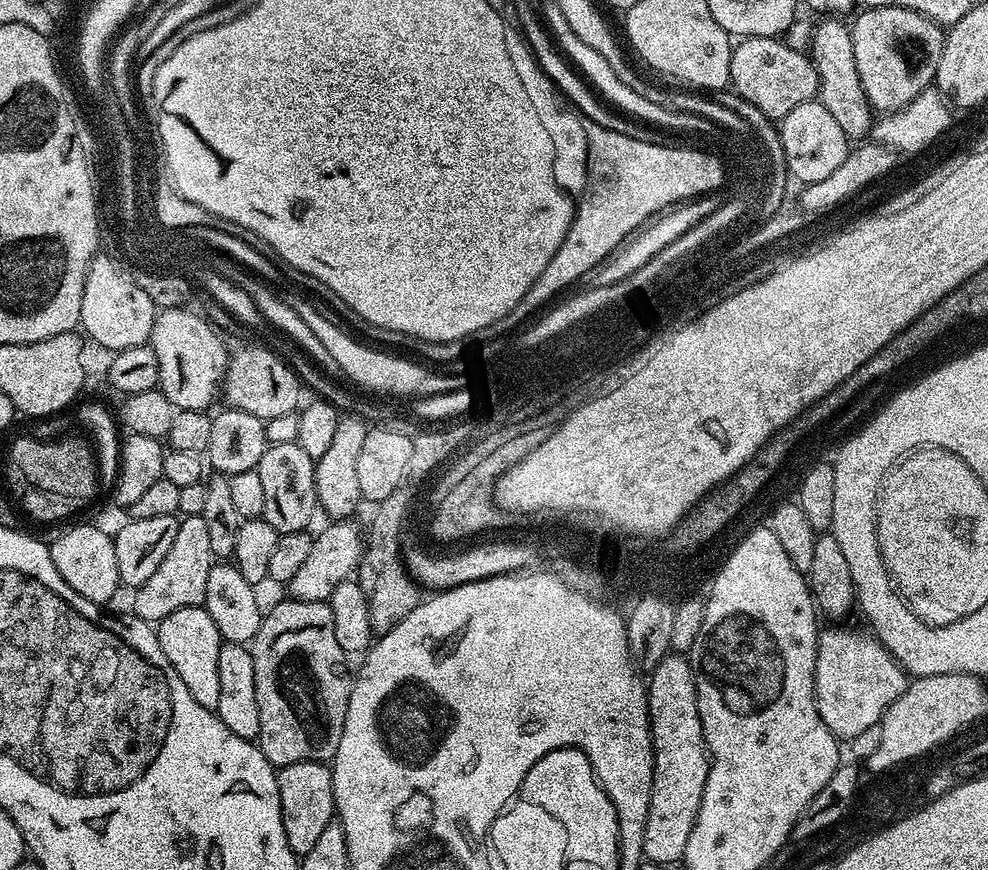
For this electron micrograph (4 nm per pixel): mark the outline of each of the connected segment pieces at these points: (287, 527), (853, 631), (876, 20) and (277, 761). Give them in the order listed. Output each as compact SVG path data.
M278 442L268 444L261 460L255 466L258 479L262 481L265 505L262 506L262 517L278 533L303 532L309 526L312 515L318 512L316 503L316 482L318 479L317 461L302 450L296 442Z
M824 628L818 638L816 665L814 666L814 686L816 687L816 705L822 722L841 741L851 742L862 730L879 724L884 711L901 696L910 683L909 673L900 667L884 645L872 635L871 631L859 632L856 628Z
M865 7L863 11L850 24L854 62L868 103L877 113L891 114L918 98L918 94L929 91L942 58L946 32L929 16L909 8Z
M284 598L281 604L263 613L258 634L250 641L250 651L254 658L254 694L258 694L258 743L272 761L272 767L279 770L294 762L317 758L331 761L342 738L342 726L346 726L346 706L350 706L350 694L354 690L353 677L348 677L348 664L344 661L346 653L338 646L334 634L331 603Z

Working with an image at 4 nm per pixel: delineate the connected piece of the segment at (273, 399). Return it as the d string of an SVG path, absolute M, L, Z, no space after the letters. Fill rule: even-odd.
M240 346L237 352L233 351L228 358L228 369L224 372L224 382L222 385L222 400L229 409L237 408L238 411L245 411L248 414L256 415L258 419L267 421L270 418L279 418L281 414L296 412L301 407L300 388L302 381L291 367L281 357L277 356L271 347L246 348L250 346Z

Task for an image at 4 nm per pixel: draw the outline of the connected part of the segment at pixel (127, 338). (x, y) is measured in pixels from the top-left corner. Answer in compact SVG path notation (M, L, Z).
M102 252L92 260L83 286L79 325L98 345L109 352L117 352L147 343L152 337L157 315L158 309L150 296L134 283L131 275L111 255Z

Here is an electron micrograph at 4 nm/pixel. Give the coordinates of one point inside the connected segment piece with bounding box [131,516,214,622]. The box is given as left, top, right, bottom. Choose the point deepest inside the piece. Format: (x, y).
(180, 582)

